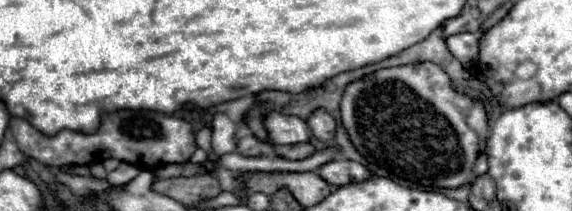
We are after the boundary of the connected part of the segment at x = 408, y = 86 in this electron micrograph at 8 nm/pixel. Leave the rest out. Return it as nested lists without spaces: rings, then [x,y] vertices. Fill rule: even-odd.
[[[424,62],[418,69],[419,76],[412,74],[412,66],[386,68],[346,86],[340,102],[342,124],[368,162],[388,168],[416,186],[458,188],[472,180],[470,172],[480,152],[478,136],[482,142],[486,136],[484,104],[458,94],[438,64]]]

